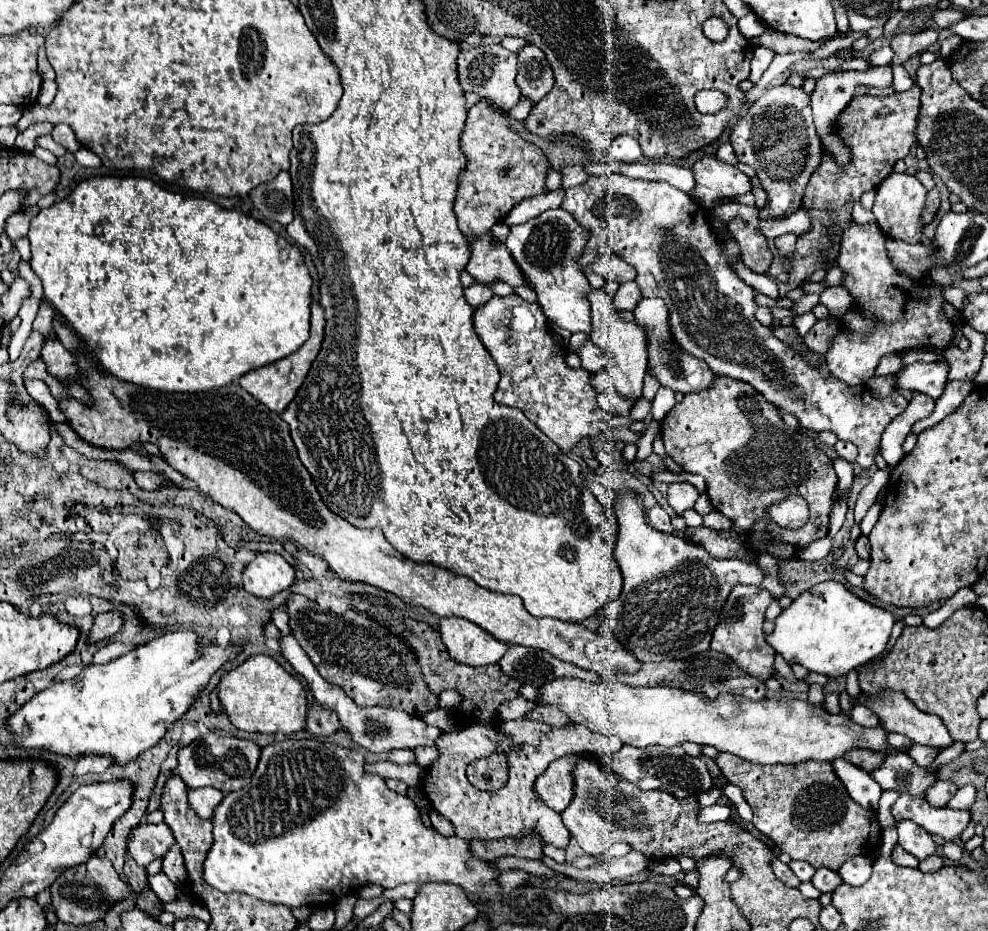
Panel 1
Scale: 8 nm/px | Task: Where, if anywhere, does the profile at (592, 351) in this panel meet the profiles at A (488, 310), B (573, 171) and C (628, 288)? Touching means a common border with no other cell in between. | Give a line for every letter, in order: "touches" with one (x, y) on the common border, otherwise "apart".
A: touches (586, 369)
B: apart
C: apart

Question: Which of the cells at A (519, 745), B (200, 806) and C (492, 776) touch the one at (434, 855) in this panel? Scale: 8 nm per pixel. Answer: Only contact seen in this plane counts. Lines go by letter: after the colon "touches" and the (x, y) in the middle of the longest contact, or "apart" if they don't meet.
A: touches (461, 838)
B: touches (216, 806)
C: apart

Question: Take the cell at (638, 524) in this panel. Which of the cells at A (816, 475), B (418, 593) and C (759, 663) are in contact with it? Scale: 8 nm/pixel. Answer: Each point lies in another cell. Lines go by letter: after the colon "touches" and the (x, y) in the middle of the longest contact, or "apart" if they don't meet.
A: touches (718, 557)
B: touches (626, 648)
C: touches (724, 604)

